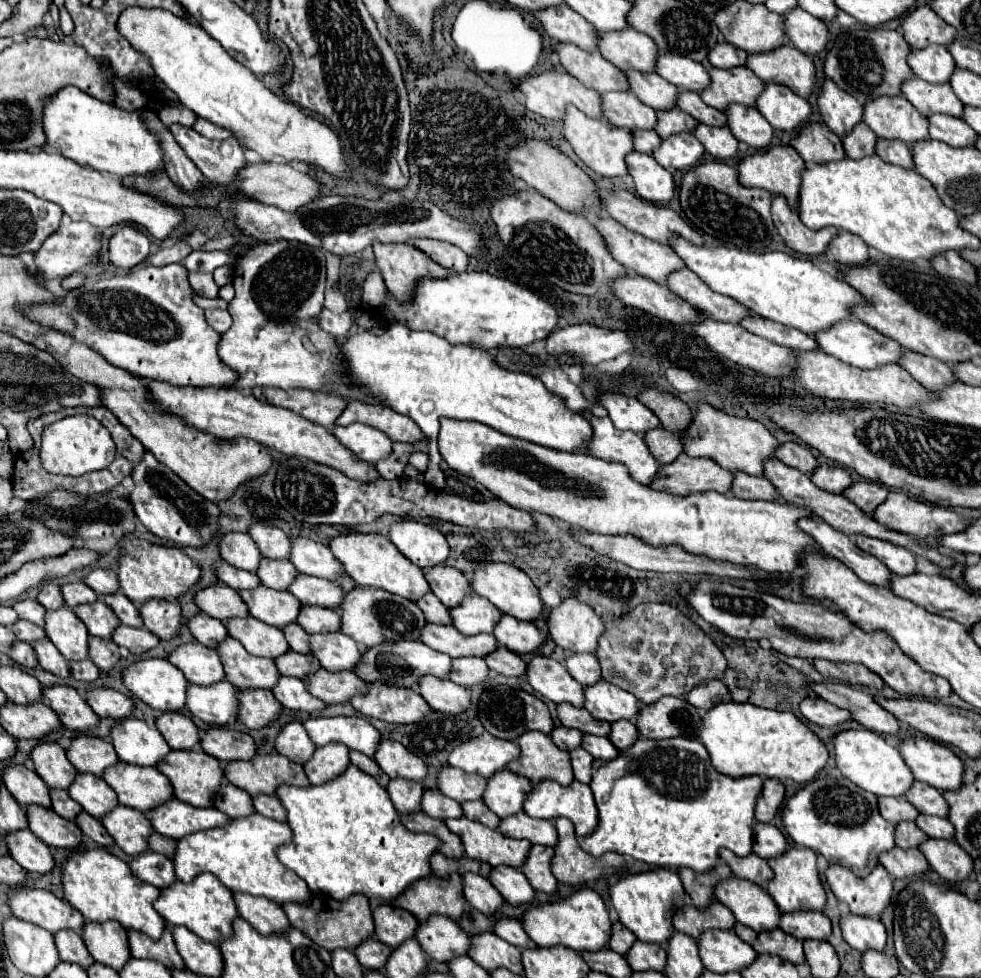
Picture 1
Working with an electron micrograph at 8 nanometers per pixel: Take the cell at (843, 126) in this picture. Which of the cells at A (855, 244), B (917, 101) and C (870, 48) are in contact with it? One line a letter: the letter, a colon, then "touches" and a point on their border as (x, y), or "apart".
A: apart
B: apart
C: touches (844, 90)

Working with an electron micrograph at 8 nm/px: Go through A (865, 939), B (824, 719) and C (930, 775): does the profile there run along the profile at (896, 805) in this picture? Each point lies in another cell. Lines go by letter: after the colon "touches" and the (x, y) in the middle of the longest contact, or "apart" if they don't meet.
A: apart
B: apart
C: apart

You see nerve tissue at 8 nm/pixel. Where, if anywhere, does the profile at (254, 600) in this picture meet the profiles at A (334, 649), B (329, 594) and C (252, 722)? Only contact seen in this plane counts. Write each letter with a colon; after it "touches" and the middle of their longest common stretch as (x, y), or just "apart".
A: apart
B: touches (294, 596)
C: apart

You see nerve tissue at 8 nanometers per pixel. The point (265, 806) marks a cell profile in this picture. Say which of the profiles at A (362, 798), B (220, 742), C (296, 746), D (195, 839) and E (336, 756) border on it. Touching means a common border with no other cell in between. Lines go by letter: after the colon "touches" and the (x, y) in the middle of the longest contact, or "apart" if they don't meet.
A: touches (282, 806)
B: apart
C: apart
D: touches (270, 817)
E: apart

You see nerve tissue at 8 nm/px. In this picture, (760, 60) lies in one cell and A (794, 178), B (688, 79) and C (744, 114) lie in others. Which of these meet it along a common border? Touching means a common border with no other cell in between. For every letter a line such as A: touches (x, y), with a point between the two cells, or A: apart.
A: apart
B: apart
C: apart

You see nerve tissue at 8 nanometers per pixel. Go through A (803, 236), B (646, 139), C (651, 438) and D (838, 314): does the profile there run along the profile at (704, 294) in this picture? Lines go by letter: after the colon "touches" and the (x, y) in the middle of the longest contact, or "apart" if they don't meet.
A: apart
B: apart
C: apart
D: touches (714, 290)

